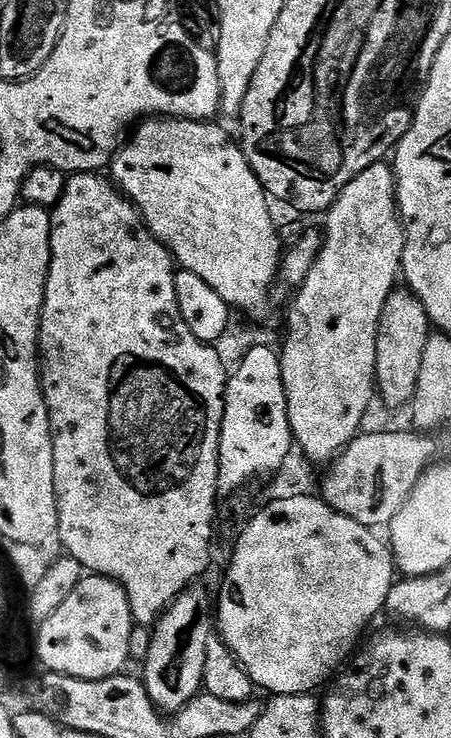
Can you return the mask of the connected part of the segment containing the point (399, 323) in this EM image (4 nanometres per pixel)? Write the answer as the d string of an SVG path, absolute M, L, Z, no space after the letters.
M393 290L382 306L376 343L376 391L386 407L411 405L418 386L418 374L422 374L422 354L426 354L429 335L430 321L420 299L407 290Z

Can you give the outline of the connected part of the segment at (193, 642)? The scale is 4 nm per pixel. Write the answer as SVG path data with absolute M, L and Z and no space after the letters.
M201 586L187 588L160 616L152 628L150 654L142 662L144 689L161 713L180 711L204 687L206 646L214 635L214 608Z

